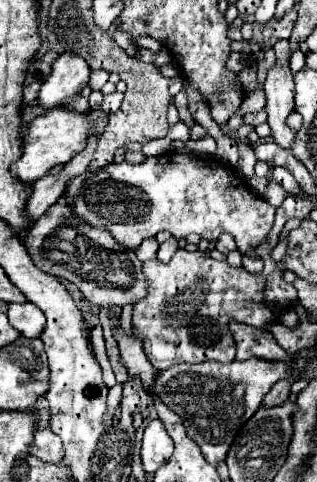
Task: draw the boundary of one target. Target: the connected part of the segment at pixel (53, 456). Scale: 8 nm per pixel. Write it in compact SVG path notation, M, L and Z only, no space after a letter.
M44 429L44 431L36 431L30 453L42 461L60 463L64 457L64 447L62 447L62 441L58 435L54 435L50 429Z

